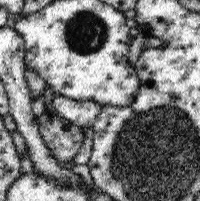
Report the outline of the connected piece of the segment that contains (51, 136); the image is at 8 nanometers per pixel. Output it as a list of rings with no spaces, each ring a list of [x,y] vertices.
[[[46,112],[36,119],[41,136],[51,155],[59,162],[70,163],[86,138],[81,128],[55,113]]]

